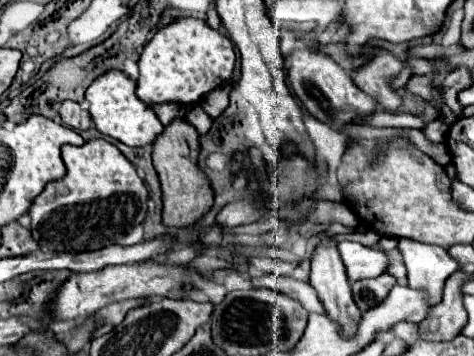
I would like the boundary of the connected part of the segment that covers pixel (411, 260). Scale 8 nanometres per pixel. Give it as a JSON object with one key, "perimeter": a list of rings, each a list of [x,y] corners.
{"perimeter":[[[408,238],[398,240],[398,252],[408,270],[408,286],[428,290],[428,302],[430,306],[436,306],[442,300],[446,278],[458,270],[458,264],[444,248],[424,246],[422,242]]]}

